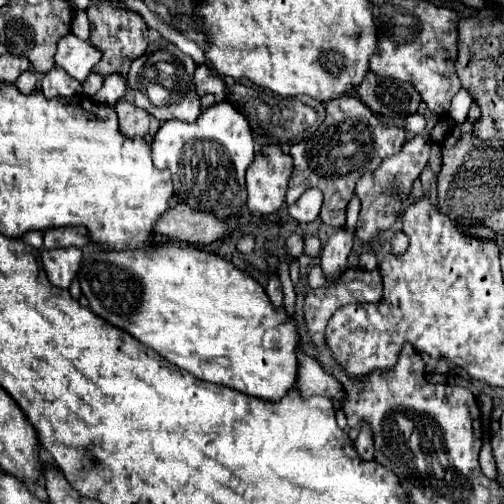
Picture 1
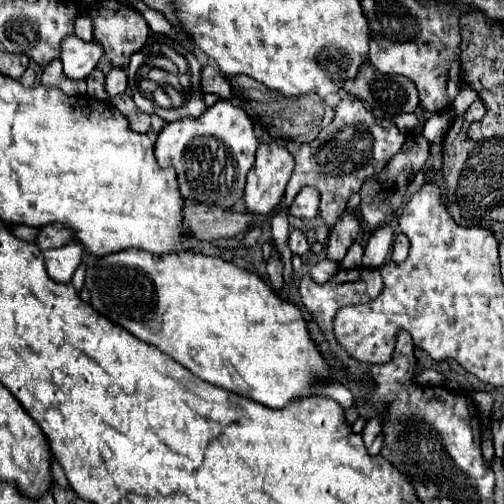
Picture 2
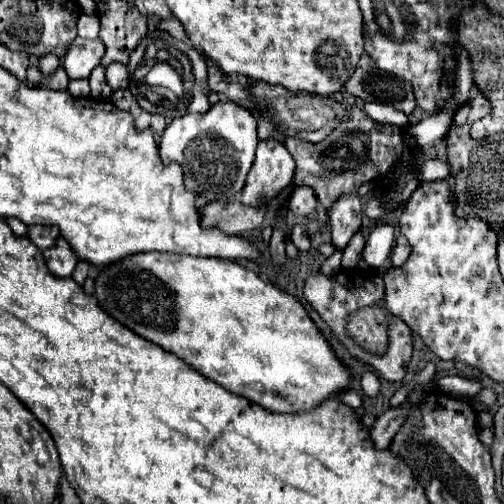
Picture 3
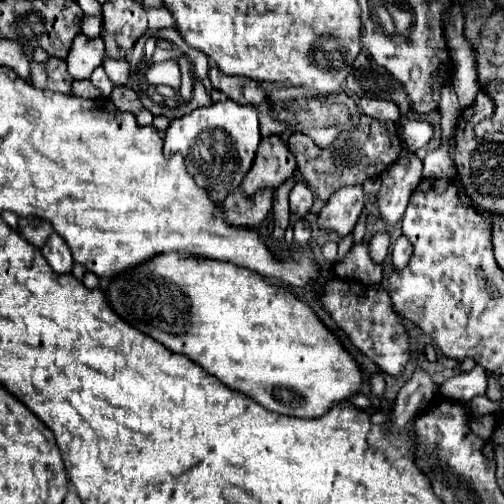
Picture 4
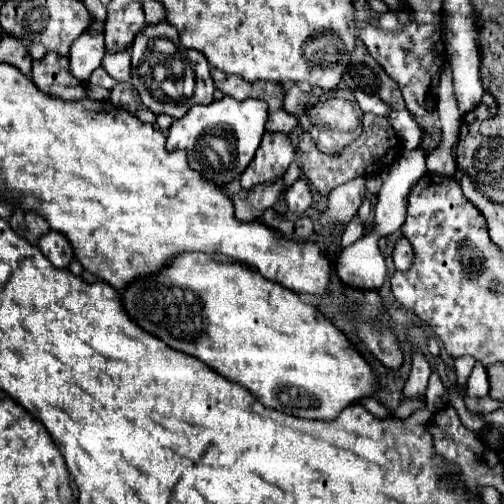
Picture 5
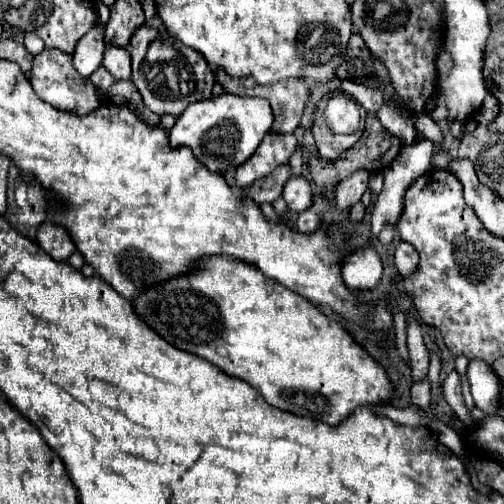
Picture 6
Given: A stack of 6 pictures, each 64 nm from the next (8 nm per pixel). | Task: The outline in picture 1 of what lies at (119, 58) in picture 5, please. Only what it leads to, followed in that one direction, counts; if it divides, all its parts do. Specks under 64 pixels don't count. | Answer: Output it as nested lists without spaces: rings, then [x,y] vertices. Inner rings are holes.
[[[108,76],[102,84],[102,88],[92,96],[92,100],[100,106],[110,106],[114,108],[116,102],[126,94],[124,78],[122,76]]]

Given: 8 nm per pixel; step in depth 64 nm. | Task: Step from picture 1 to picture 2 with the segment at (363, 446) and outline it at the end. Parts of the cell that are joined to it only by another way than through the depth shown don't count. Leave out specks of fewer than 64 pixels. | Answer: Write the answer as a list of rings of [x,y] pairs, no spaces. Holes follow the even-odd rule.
[[[370,418],[362,430],[362,440],[370,456],[376,456],[380,452],[380,420]]]

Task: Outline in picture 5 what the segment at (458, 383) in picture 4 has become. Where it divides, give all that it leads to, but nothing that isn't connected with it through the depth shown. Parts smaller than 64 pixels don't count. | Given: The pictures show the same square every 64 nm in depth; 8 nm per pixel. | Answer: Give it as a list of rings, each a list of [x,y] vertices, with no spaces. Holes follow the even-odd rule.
[[[476,364],[472,374],[468,376],[466,394],[468,396],[476,396],[476,398],[488,396],[488,374],[486,374],[486,368],[482,364]]]

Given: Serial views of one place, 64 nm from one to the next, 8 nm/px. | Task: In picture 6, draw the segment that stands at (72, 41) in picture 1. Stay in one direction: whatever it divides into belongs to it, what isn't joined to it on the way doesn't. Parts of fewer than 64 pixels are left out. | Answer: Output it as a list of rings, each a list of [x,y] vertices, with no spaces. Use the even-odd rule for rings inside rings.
[[[98,24],[90,32],[86,32],[72,54],[72,64],[76,72],[84,78],[90,78],[90,74],[102,64],[106,44],[104,44],[104,26]]]

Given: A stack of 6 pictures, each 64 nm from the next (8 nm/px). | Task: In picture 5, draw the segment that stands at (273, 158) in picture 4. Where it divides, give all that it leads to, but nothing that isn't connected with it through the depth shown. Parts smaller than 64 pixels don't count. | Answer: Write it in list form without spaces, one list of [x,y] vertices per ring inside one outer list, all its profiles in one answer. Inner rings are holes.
[[[266,132],[260,148],[256,150],[252,164],[248,166],[248,172],[240,176],[242,188],[250,190],[256,184],[276,182],[280,176],[284,176],[284,172],[288,170],[294,158],[296,158],[296,150],[286,134]]]

